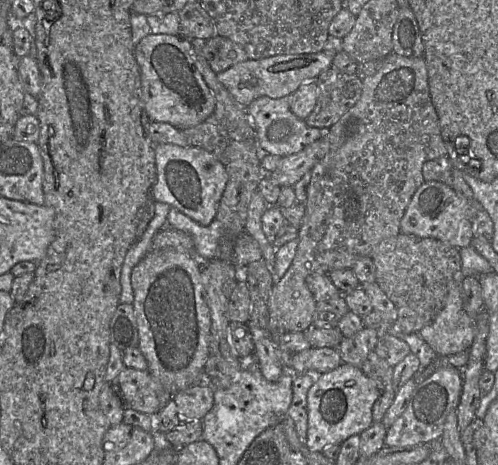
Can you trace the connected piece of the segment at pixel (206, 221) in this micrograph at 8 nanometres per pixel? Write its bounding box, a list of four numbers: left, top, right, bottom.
[153,144,227,226]

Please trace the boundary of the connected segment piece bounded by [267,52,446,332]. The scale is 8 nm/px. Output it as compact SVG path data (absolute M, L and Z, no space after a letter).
M392 52L382 60L375 73L361 79L362 92L358 101L326 131L330 150L310 171L295 256L283 277L274 282L269 294L269 319L279 330L305 332L311 327L316 302L306 285L306 277L312 273L327 275L333 270L351 269L359 258L371 257L382 241L398 235L406 207L425 181L423 164L446 156L429 92L424 57L411 58Z

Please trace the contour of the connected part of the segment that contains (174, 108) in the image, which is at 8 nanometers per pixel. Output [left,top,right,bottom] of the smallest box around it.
[134,33,215,130]

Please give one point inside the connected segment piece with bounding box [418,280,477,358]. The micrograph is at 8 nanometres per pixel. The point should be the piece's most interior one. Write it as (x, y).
(452, 330)

